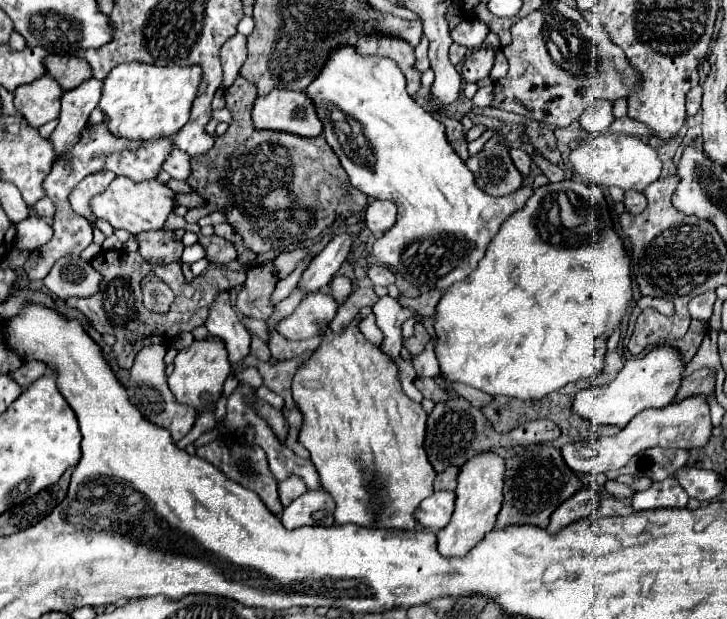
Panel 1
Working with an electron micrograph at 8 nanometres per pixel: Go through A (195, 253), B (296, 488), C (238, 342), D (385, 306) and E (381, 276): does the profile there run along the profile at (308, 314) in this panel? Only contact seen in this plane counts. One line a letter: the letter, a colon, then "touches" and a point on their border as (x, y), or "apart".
A: apart
B: apart
C: apart
D: apart
E: apart

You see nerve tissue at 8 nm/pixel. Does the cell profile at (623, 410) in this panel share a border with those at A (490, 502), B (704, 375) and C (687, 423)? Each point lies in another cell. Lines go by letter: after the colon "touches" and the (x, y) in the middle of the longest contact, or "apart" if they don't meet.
A: apart
B: touches (677, 391)
C: touches (645, 409)

